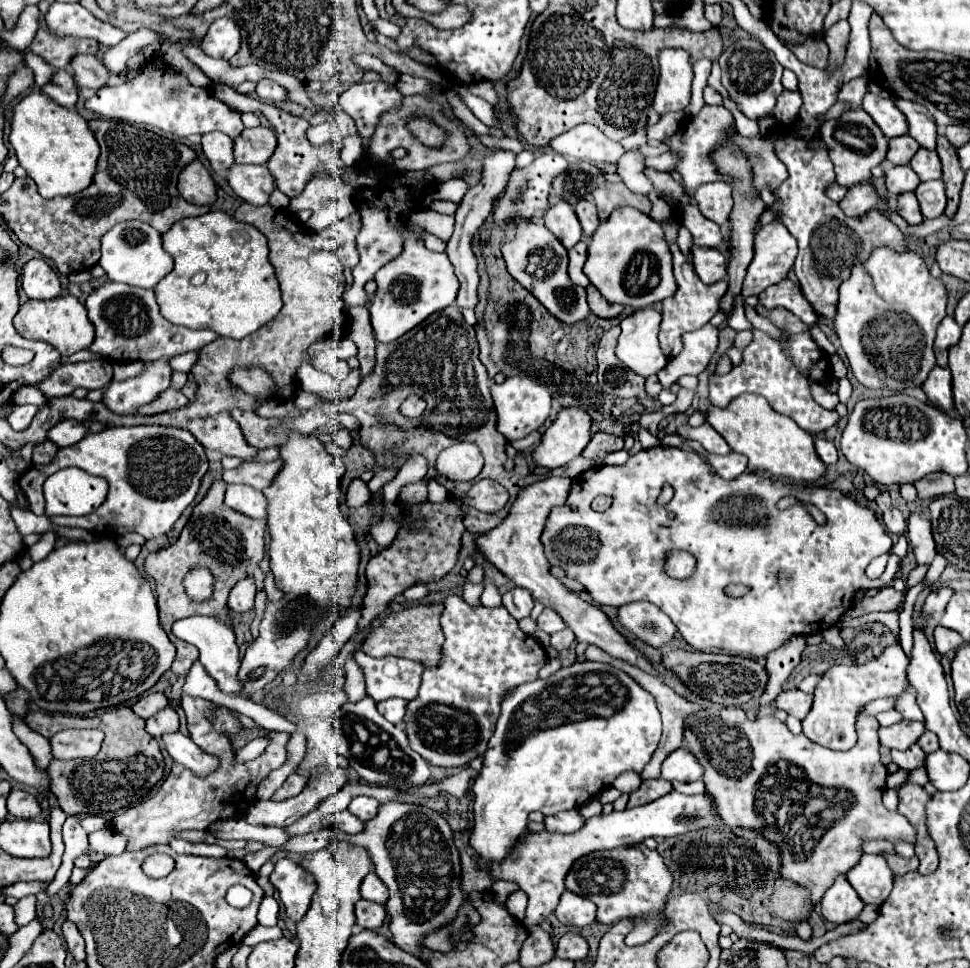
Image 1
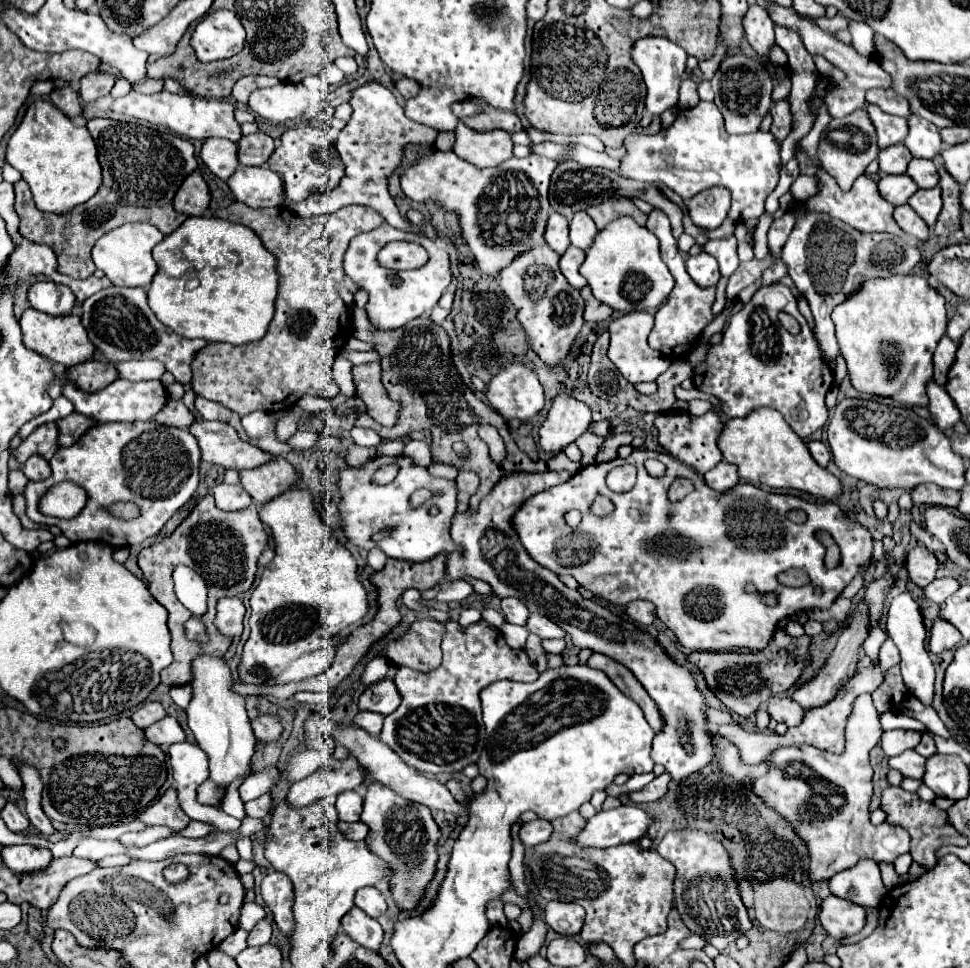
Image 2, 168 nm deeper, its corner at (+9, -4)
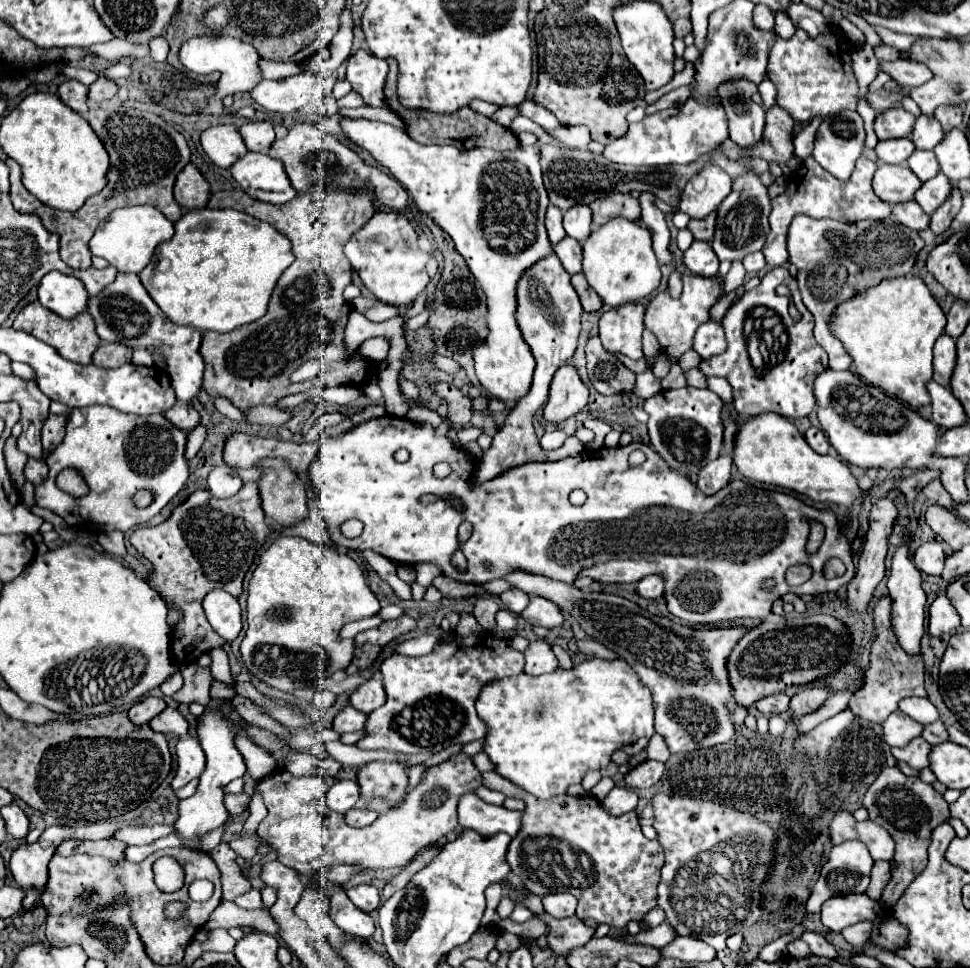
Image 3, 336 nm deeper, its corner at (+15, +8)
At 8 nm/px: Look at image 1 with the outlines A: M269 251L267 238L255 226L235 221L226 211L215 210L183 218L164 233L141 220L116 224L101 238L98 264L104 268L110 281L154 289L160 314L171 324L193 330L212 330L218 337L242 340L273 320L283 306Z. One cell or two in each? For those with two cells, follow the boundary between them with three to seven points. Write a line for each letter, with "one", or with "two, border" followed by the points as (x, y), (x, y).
A: two, border (162, 233), (161, 246), (172, 258), (173, 266), (154, 288)

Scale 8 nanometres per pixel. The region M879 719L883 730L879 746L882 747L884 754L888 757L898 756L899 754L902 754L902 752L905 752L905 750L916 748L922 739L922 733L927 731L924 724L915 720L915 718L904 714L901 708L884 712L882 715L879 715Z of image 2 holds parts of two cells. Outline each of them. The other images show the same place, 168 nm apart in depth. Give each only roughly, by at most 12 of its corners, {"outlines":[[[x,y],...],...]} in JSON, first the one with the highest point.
{"outlines":[[[901,708],[879,715],[883,731],[927,731],[924,724],[904,714]],[[912,729],[883,731],[879,746],[888,757],[918,746],[922,733]]]}

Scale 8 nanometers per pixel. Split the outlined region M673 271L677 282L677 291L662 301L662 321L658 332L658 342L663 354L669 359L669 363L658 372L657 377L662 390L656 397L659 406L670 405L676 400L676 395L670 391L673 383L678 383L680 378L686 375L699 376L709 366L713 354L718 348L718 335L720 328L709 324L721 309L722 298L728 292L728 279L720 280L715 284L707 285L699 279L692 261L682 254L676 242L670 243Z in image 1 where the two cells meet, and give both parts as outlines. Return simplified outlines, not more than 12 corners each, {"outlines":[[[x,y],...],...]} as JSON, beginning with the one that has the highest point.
{"outlines":[[[670,243],[677,282],[662,301],[658,342],[667,359],[682,336],[719,312],[728,279],[705,284]],[[708,323],[682,336],[683,351],[656,374],[659,406],[686,375],[699,376],[718,348],[720,328]]]}

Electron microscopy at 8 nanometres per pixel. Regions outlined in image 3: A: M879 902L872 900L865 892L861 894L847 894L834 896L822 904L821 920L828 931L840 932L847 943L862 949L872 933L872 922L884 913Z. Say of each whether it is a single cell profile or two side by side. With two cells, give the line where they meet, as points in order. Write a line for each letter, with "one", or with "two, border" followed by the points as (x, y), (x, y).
A: two, border (872, 921), (870, 919), (863, 919), (846, 926), (840, 932)

